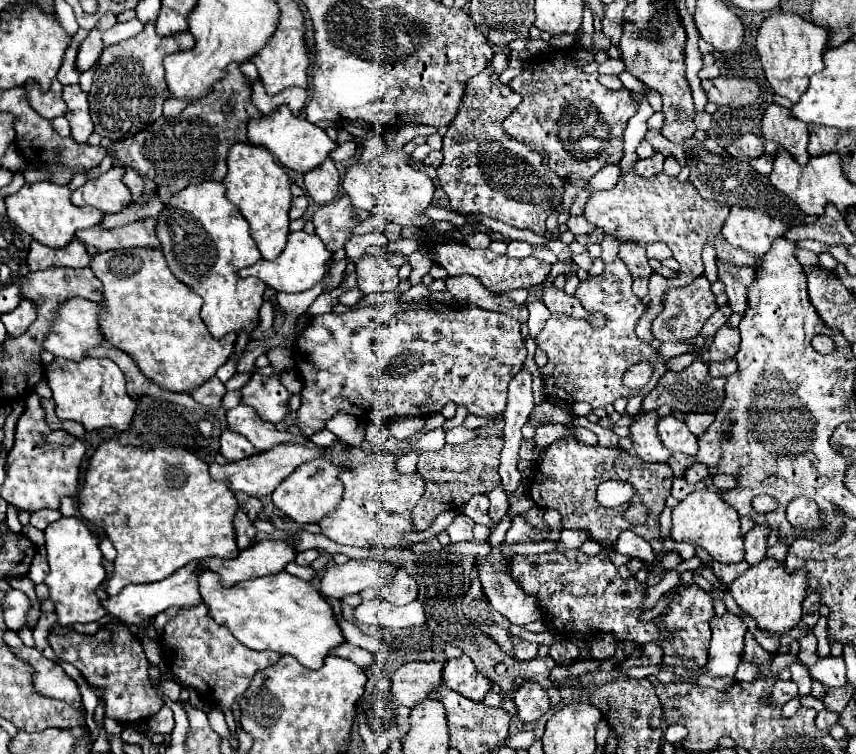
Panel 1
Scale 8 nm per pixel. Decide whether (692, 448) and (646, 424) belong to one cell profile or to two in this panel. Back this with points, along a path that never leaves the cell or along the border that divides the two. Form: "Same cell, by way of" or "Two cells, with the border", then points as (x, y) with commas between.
Two cells, with the border (659, 419), (658, 434), (660, 435), (661, 441), (664, 443), (664, 446), (666, 446), (668, 450), (671, 450), (674, 453), (674, 455)

